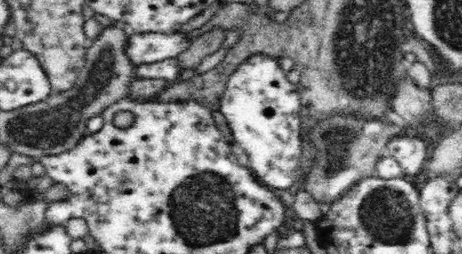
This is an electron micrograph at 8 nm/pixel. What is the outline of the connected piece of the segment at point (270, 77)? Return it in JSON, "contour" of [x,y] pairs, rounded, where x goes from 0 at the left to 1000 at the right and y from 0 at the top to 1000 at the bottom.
{"contour":[[[567,220],[548,224],[541,240],[519,252],[513,276],[500,295],[491,323],[491,354],[476,394],[472,417],[485,445],[498,508],[502,508],[504,551],[537,610],[539,665],[548,693],[567,701],[558,709],[578,744],[602,740],[602,748],[623,748],[628,732],[641,732],[647,654],[654,634],[654,583],[658,559],[649,543],[654,500],[652,409],[643,339],[628,327],[619,307],[619,287],[602,256],[600,236],[580,232]]]}

